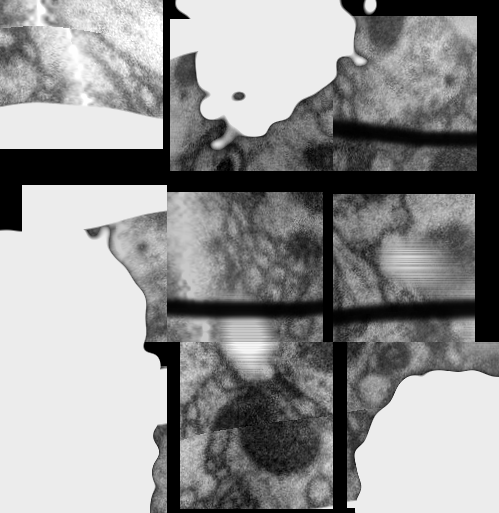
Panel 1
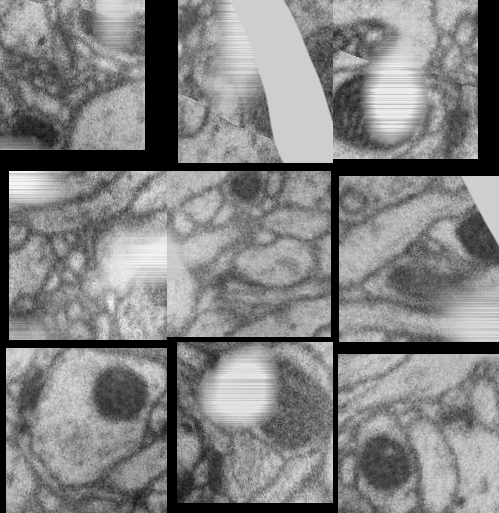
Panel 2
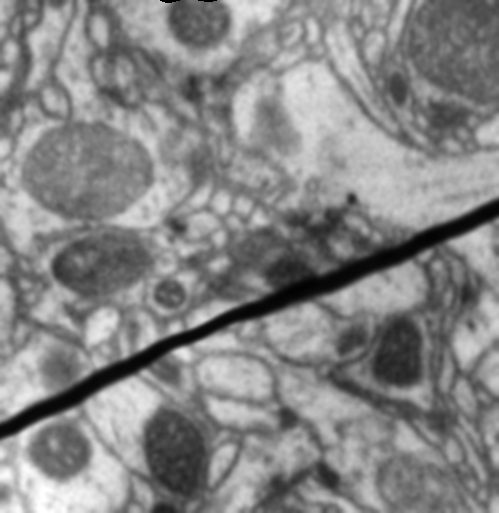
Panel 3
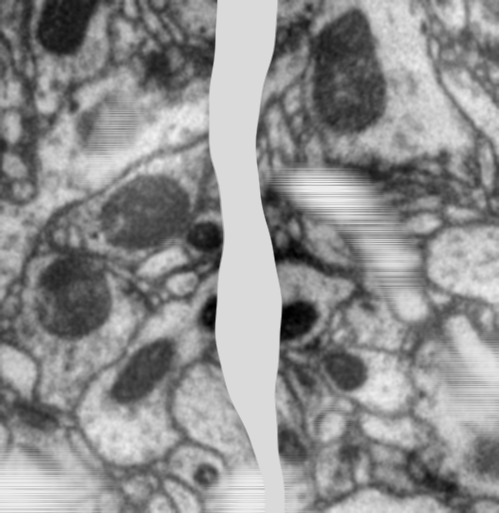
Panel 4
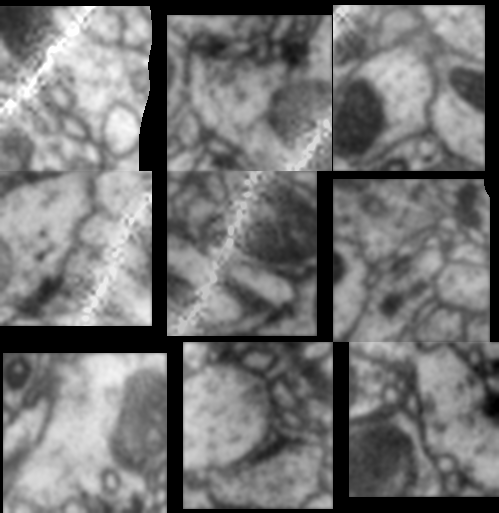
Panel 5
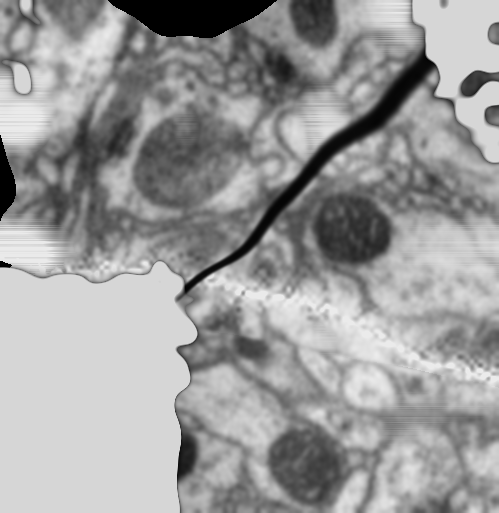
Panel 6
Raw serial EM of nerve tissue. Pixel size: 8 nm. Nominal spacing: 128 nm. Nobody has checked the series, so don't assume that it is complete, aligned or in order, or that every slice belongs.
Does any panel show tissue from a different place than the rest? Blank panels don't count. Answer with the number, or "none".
none

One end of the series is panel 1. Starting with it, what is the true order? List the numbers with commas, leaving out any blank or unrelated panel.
1, 4, 5, 3, 6, 2

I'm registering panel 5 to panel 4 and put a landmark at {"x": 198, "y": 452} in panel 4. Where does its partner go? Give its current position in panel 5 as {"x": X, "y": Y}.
{"x": 410, "y": 140}

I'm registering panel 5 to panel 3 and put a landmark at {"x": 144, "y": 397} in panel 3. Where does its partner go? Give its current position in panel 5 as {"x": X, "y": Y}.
{"x": 394, "y": 64}

